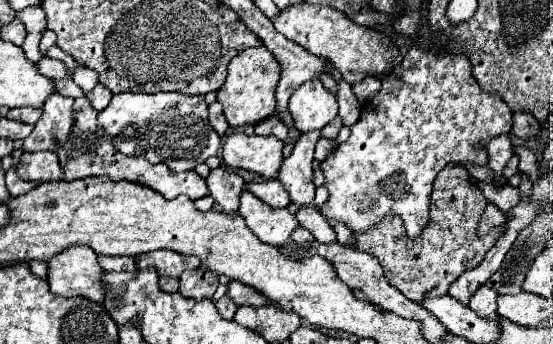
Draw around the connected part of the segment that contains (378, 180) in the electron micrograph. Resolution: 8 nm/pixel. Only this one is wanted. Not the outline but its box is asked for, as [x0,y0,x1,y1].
[321,48,513,238]

